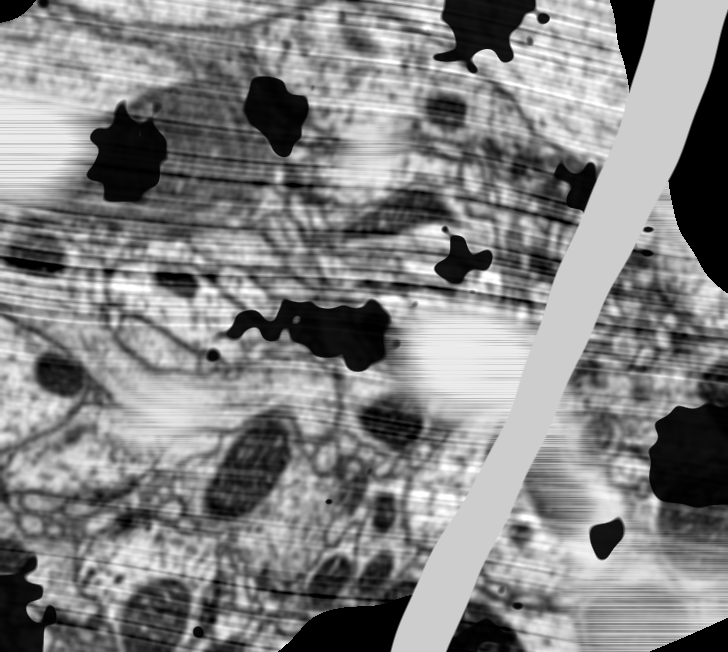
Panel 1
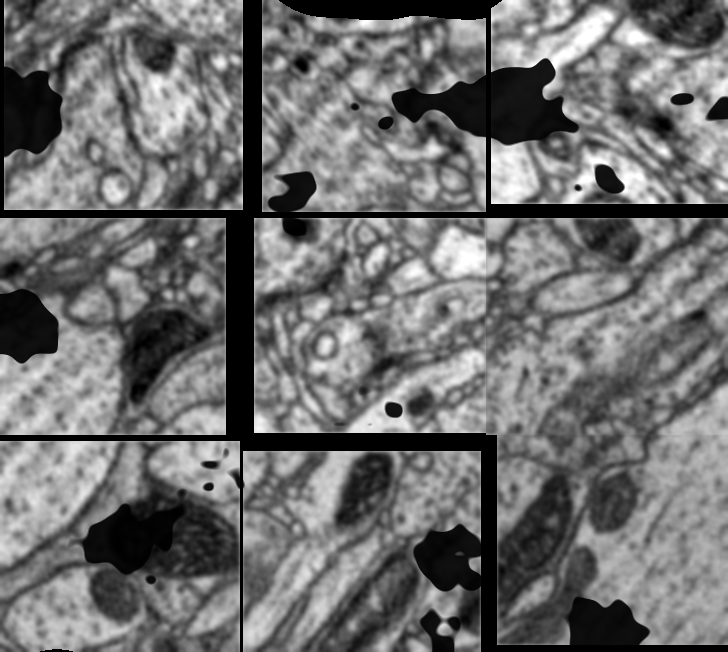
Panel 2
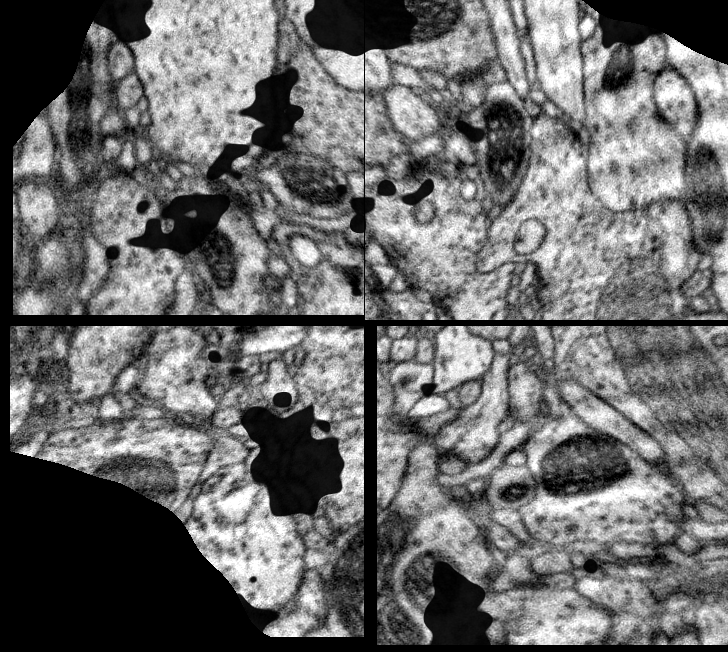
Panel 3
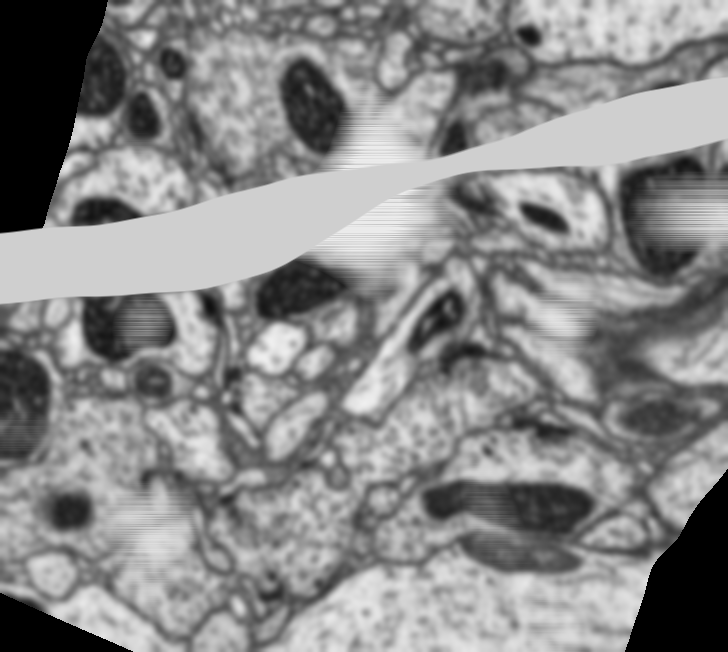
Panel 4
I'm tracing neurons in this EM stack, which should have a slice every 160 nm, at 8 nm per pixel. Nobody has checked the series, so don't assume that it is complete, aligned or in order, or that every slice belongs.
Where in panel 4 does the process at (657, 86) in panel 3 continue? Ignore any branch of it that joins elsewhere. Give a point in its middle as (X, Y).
(622, 530)

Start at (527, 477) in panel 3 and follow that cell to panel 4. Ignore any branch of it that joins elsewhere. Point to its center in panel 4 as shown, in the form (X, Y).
(159, 381)

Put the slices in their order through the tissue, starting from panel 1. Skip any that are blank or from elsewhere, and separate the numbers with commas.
1, 4, 2, 3

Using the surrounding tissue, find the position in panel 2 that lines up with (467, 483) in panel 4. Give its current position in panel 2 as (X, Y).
(552, 467)

